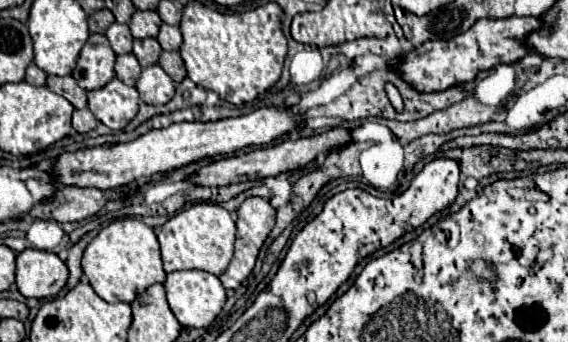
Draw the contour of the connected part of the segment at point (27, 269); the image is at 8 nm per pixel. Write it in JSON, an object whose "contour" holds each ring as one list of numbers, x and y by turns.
{"contour":[[28,248,16,256,16,286,26,298,52,298,56,296,66,280,66,264,52,252]]}

